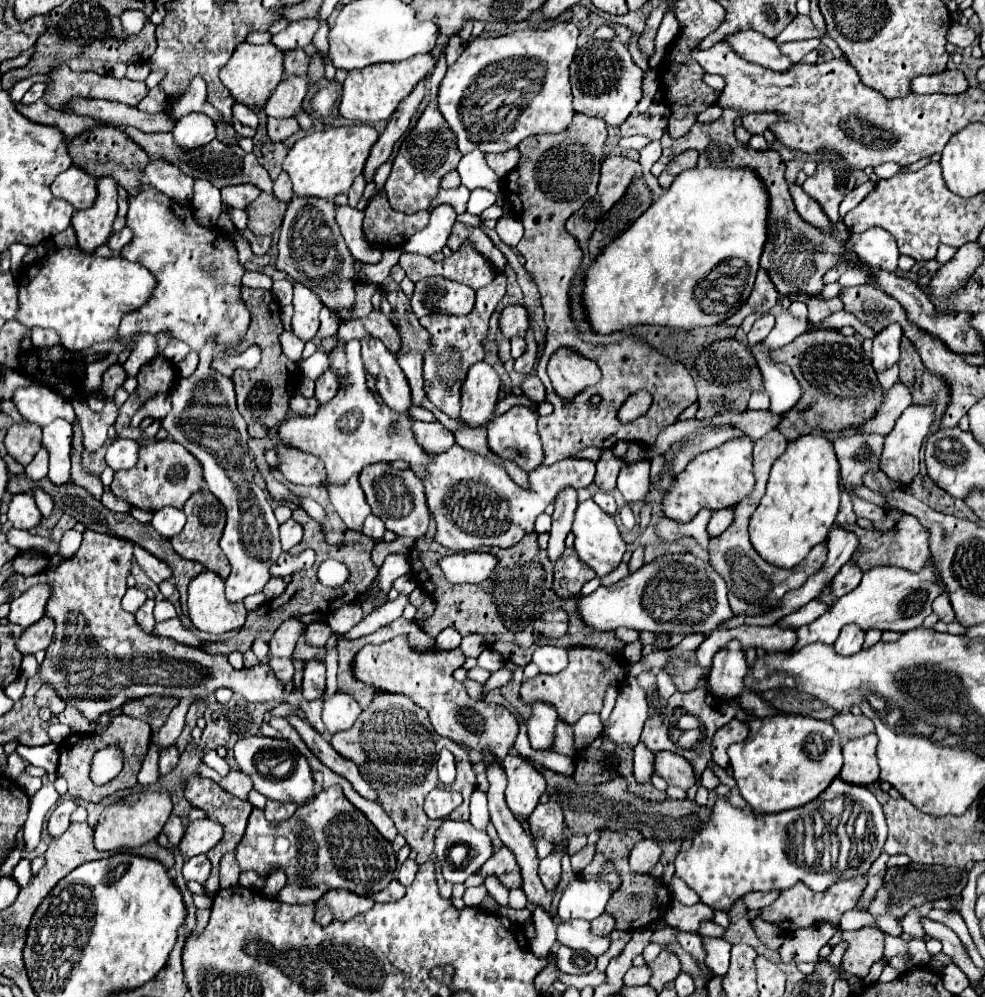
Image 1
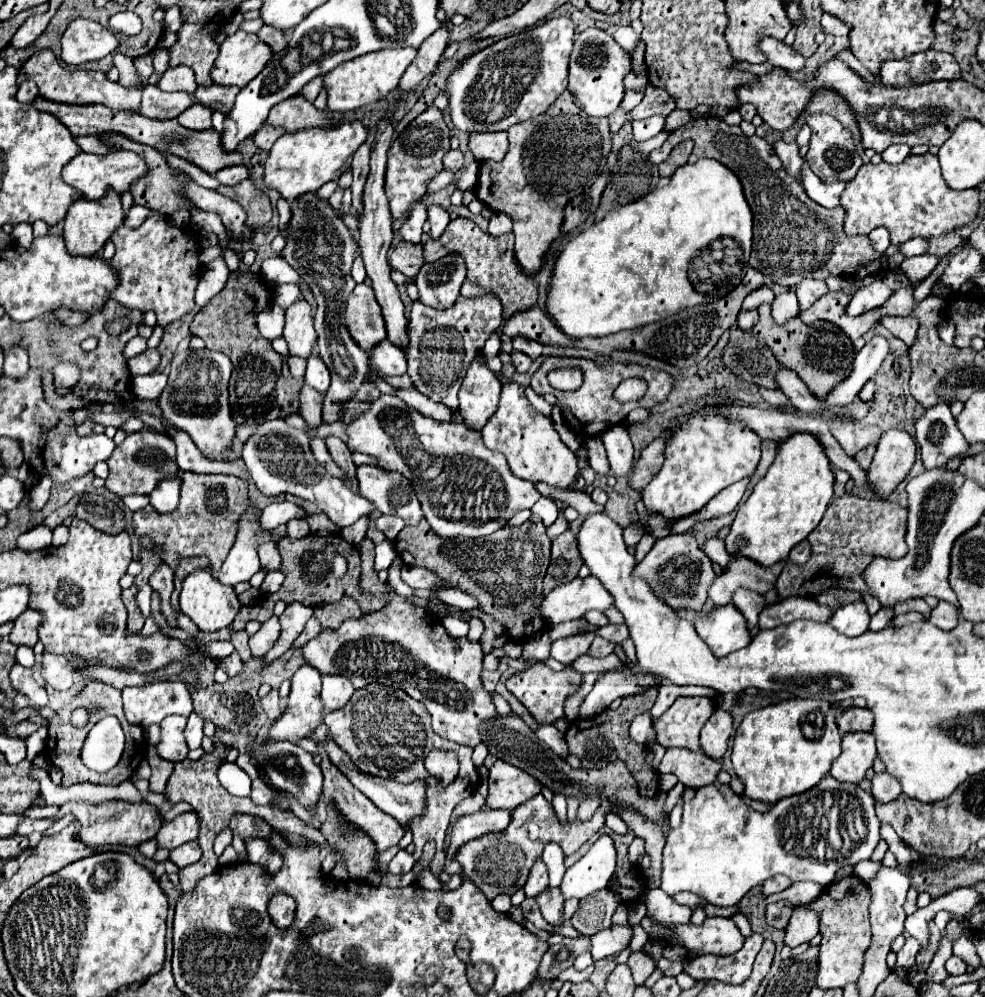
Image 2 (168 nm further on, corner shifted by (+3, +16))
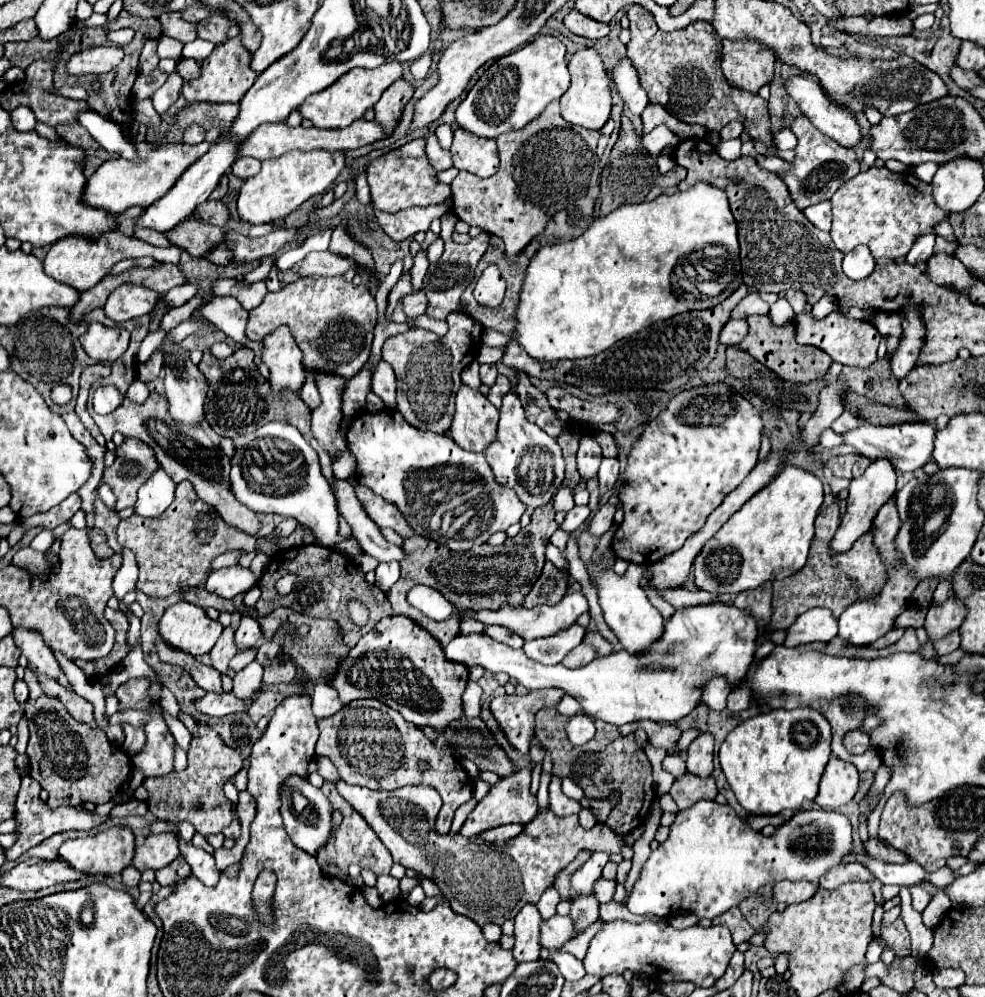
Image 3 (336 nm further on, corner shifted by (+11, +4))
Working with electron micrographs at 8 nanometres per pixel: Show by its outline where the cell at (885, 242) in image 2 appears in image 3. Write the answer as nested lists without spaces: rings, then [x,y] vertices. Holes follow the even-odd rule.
[[[858,246],[844,256],[842,268],[844,268],[844,274],[850,276],[852,280],[864,280],[874,272],[876,262],[866,246]]]

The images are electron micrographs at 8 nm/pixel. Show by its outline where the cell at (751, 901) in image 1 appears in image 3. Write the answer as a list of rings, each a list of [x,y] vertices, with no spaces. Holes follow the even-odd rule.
[[[782,880],[780,884],[774,886],[774,900],[784,902],[784,904],[796,904],[812,898],[816,894],[816,886],[812,882],[790,882]]]

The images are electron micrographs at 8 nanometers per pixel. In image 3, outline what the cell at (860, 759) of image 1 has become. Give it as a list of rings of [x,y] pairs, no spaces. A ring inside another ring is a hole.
[[[830,756],[830,762],[820,782],[820,792],[814,798],[814,802],[824,810],[840,808],[854,798],[856,790],[858,790],[858,770],[852,764],[838,760],[836,756]]]

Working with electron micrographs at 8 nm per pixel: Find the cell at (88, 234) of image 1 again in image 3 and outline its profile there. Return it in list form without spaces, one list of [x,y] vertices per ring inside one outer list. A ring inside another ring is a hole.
[[[108,232],[104,234],[100,240],[88,240],[82,236],[70,236],[70,238],[62,238],[60,242],[52,244],[50,252],[44,258],[44,272],[48,276],[52,276],[56,282],[68,284],[72,288],[76,288],[80,294],[94,288],[106,274],[108,270],[124,260],[124,258],[140,258],[140,256],[154,256],[158,262],[172,262],[178,264],[180,260],[180,248],[178,246],[170,246],[170,248],[156,248],[150,246],[142,240],[136,238],[126,238],[122,232]]]

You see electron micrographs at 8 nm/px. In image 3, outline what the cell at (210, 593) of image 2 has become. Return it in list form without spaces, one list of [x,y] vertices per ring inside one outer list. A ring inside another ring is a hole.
[[[190,602],[170,606],[158,622],[158,634],[162,640],[190,656],[208,654],[222,630],[220,622],[210,620],[202,608]]]

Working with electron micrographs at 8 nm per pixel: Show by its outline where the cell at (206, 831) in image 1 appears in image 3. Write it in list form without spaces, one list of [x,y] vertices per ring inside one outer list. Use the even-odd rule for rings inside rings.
[[[150,834],[134,852],[132,866],[140,872],[160,870],[180,856],[178,838],[174,834]]]

